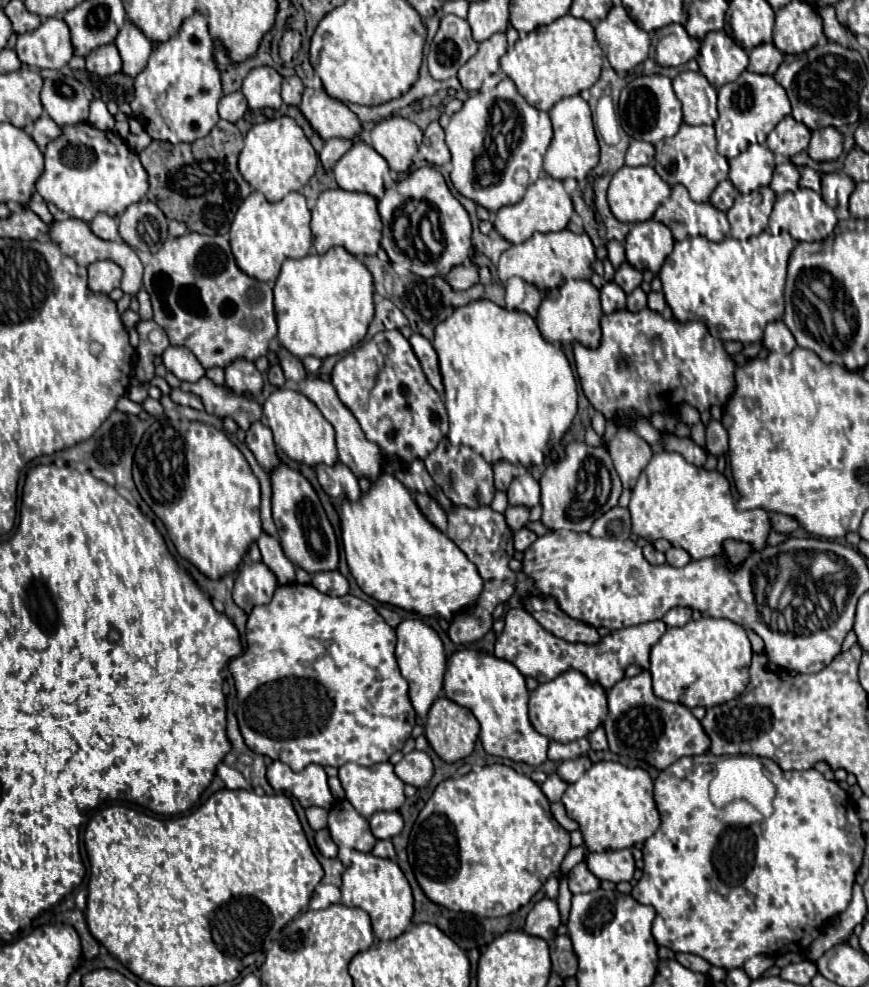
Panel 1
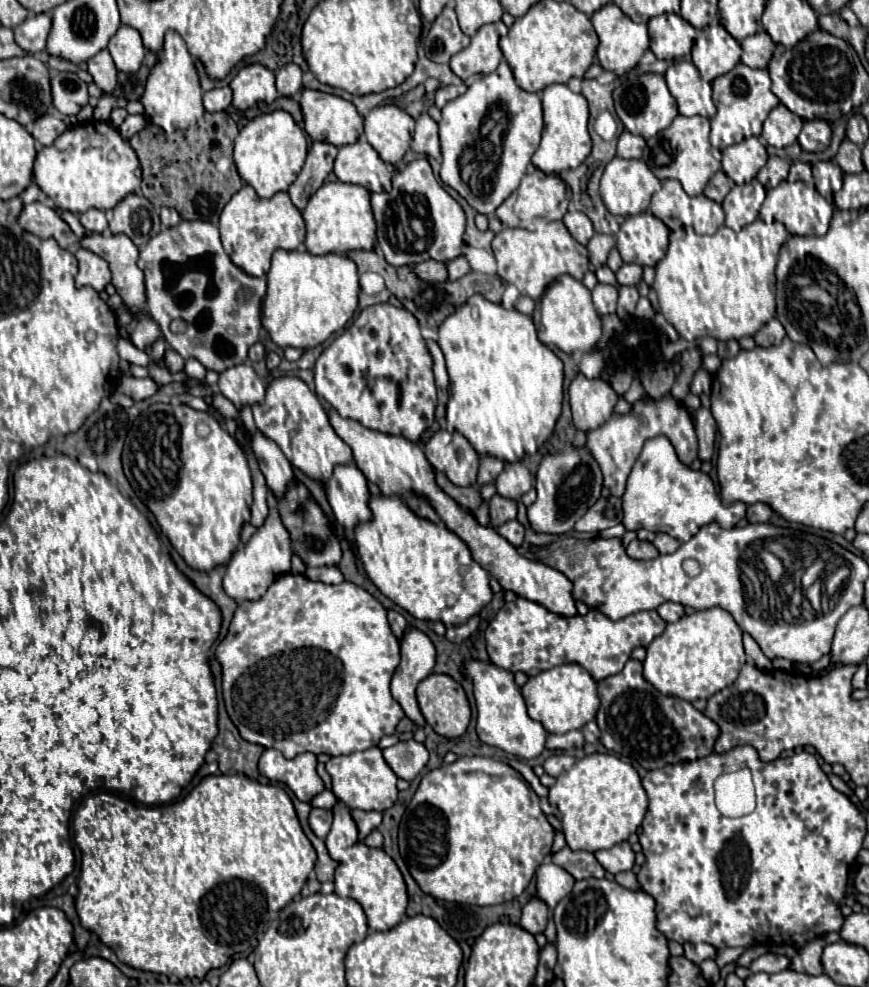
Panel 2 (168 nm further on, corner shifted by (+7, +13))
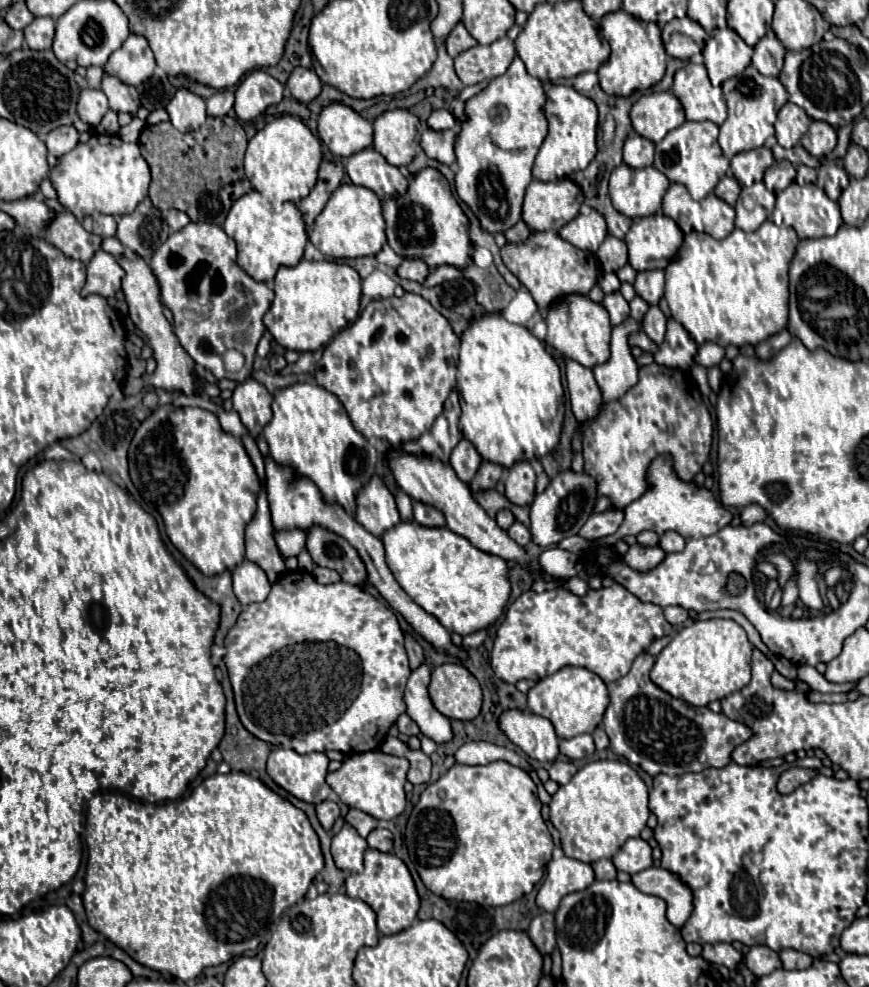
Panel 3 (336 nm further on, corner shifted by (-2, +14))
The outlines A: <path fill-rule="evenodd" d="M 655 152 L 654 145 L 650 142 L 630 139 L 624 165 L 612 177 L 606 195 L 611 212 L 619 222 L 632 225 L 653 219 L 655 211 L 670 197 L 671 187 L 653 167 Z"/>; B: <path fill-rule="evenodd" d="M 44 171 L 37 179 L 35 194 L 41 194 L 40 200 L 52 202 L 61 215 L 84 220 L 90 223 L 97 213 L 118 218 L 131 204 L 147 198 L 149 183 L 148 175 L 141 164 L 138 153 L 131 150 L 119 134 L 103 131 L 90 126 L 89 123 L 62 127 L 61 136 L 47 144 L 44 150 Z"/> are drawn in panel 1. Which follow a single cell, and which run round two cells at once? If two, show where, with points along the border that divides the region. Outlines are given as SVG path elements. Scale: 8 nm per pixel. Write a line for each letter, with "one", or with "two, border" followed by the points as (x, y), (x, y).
A: two, border (624, 165), (650, 164), (652, 166)
B: one

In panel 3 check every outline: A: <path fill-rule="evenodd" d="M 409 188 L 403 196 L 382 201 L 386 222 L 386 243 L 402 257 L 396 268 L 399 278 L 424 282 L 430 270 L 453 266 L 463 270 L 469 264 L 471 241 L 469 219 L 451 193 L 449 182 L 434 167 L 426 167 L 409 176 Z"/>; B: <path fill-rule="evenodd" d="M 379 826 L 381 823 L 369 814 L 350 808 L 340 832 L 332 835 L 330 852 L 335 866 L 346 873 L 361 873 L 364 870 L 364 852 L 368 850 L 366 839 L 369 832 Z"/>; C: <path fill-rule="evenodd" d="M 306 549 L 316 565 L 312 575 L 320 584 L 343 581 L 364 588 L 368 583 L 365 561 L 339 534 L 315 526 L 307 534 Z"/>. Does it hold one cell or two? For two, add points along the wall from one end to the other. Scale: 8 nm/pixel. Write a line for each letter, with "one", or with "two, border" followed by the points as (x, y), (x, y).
A: two, border (402, 259), (418, 258), (430, 269)
B: two, border (344, 823), (348, 823), (366, 838)
C: two, border (316, 565), (330, 567), (339, 575), (341, 580)

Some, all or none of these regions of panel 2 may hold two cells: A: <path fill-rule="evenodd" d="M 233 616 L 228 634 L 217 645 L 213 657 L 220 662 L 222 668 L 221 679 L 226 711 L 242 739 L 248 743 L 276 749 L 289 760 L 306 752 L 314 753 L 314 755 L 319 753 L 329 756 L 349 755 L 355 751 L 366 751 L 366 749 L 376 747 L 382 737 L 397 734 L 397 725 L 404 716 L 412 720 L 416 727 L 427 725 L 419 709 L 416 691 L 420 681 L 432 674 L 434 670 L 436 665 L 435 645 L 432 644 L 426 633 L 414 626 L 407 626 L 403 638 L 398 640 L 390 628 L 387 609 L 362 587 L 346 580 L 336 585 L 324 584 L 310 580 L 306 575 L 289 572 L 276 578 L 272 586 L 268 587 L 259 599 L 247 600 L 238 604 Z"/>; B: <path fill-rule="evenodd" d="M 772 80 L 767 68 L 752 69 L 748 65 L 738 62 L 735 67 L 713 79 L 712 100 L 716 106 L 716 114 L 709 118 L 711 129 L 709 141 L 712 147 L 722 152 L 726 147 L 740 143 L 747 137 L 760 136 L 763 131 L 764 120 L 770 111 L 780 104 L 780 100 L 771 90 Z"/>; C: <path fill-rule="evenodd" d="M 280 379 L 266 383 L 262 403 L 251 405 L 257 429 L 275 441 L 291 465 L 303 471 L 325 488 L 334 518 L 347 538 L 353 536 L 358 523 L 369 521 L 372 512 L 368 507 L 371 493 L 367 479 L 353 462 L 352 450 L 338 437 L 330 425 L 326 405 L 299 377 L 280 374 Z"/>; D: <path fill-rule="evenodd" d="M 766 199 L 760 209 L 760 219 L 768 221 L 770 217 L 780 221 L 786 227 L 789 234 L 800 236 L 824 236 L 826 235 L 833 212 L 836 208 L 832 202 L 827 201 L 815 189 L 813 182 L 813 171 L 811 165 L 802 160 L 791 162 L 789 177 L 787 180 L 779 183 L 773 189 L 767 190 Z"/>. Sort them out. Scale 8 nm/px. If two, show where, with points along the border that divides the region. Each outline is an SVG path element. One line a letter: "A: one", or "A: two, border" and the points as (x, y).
A: two, border (399, 640), (399, 662), (390, 679), (390, 691), (405, 715)
B: one
C: two, border (352, 462), (337, 464), (324, 484)
D: two, border (787, 180), (799, 180), (813, 185)

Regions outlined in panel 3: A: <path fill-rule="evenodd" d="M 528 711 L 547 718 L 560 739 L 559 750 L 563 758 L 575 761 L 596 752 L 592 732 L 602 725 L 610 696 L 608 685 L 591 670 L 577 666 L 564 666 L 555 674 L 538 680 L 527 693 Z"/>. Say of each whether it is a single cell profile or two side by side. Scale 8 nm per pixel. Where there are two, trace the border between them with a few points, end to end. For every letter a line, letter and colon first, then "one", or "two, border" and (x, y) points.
A: two, border (591, 734), (584, 732), (560, 739)

